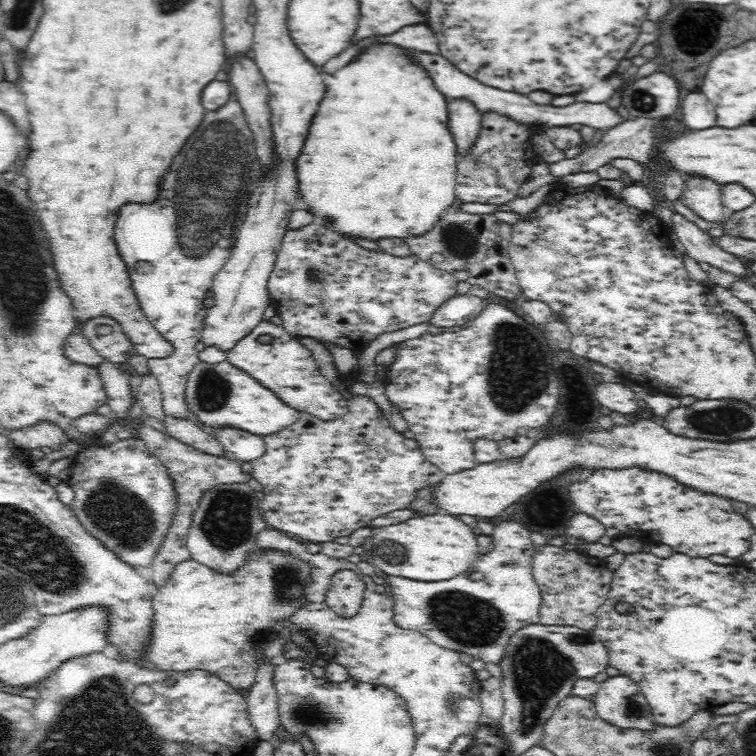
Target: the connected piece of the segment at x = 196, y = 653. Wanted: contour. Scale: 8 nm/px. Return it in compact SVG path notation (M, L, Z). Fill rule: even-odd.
M256 544L231 569L212 568L192 557L176 563L164 586L155 590L153 640L149 651L152 668L162 671L204 671L225 682L230 689L244 692L255 684L258 670L288 651L297 629L294 616L310 604L307 588L312 584L312 563L292 551Z

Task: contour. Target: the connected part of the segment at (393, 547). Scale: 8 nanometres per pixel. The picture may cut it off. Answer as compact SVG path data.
M424 514L408 518L398 524L388 524L384 527L371 527L372 536L363 543L360 561L364 560L372 568L380 568L387 576L410 580L446 580L468 571L478 556L474 531L462 520L449 514Z

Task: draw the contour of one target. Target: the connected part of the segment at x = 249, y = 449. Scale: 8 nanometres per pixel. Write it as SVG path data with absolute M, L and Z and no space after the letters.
M222 428L222 430L215 430L213 436L221 444L223 450L232 452L232 456L240 463L251 462L262 456L265 451L263 436L250 434L243 430Z

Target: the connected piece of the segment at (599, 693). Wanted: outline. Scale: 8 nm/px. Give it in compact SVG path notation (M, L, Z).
M623 674L600 682L590 700L597 718L610 726L642 734L656 730L648 701L633 680Z

